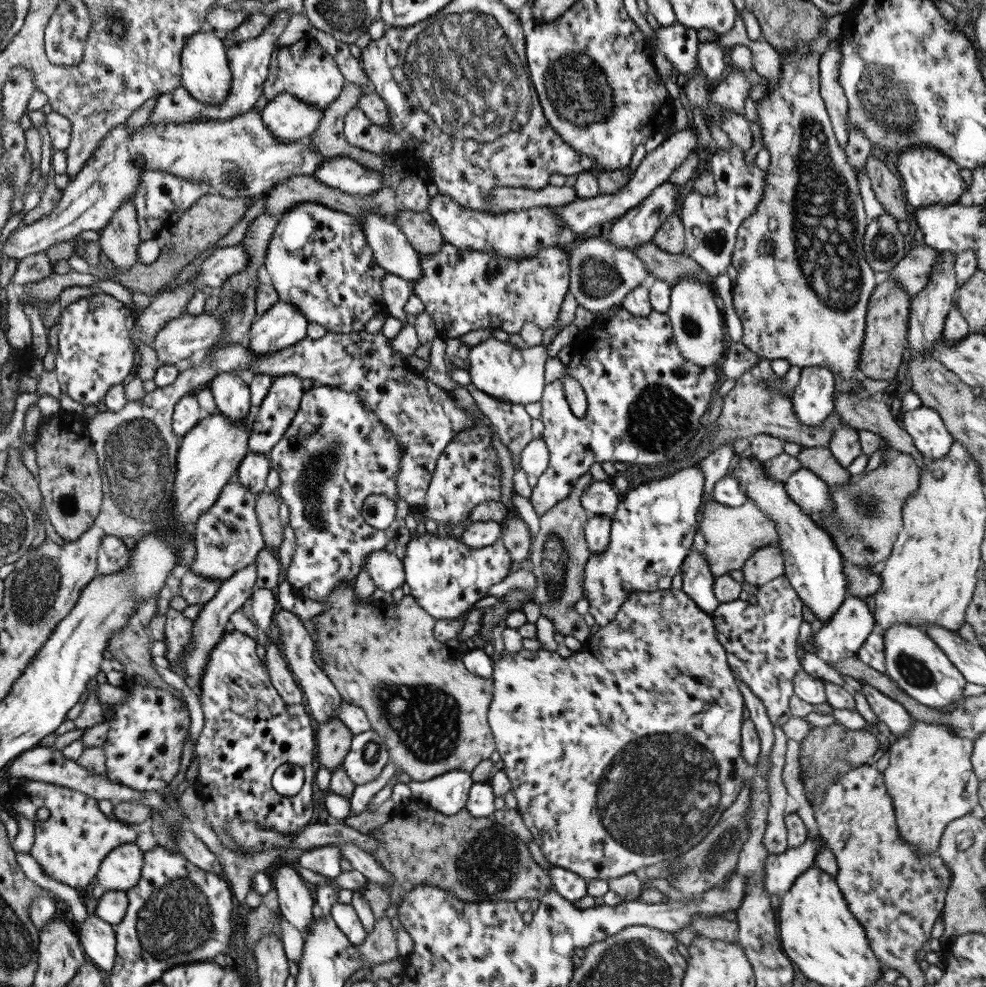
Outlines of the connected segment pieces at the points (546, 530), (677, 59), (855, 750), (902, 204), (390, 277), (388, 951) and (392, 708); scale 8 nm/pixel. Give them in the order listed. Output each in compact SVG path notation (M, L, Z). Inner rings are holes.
M590 472L584 473L574 483L574 490L568 497L554 505L540 517L540 531L532 542L529 552L532 572L537 578L534 603L538 605L541 616L551 620L555 632L562 636L574 636L579 641L588 641L590 627L583 617L583 580L587 561L591 553L585 542L584 528L588 511L580 505L582 488L594 482Z
M677 22L654 31L655 46L673 64L673 68L692 79L699 70L699 40L694 28L686 28Z
M838 723L824 728L812 727L810 733L800 742L800 776L808 799L824 801L826 788L842 778L846 772L871 762L880 748L878 738L868 729L850 730Z
M875 148L866 157L865 173L872 181L874 194L886 212L896 220L908 222L910 220L909 210L906 210L907 200L903 192L903 186L900 180L886 167L882 156L876 152Z
M387 273L382 280L382 298L388 305L388 312L392 317L403 320L406 316L404 304L412 293L412 284L404 277Z
M385 915L378 919L374 930L355 948L358 948L360 960L368 962L370 967L397 958L399 956L397 935L395 928L392 928L390 918Z
M354 579L352 581L347 580L345 584L339 583L337 588L324 600L324 602L329 603L330 607L326 611L310 618L316 627L316 634L313 636L313 640L315 650L318 651L321 660L323 660L323 672L330 677L332 684L338 689L338 692L340 692L346 702L364 709L371 728L384 739L389 759L394 761L396 769L398 768L398 770L408 774L412 781L426 782L426 780L432 780L435 776L440 776L444 772L454 770L471 773L477 764L480 764L486 758L490 758L492 752L496 750L492 728L490 728L487 721L488 707L493 701L493 680L486 680L486 678L480 678L480 676L474 676L474 674L468 672L463 664L462 653L458 650L452 650L445 642L438 642L434 638L434 627L438 620L432 618L420 607L411 595L404 596L398 604L386 604L384 602L362 603L355 598L353 584Z

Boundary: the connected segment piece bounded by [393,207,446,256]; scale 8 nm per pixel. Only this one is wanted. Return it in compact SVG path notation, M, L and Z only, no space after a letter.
M408 208L398 210L398 216L393 219L402 233L408 237L408 242L422 254L438 254L444 246L444 235L436 223L436 219L428 211L412 212Z

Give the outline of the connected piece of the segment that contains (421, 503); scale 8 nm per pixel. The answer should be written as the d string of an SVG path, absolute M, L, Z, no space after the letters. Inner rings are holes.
M365 330L350 334L326 332L318 340L306 337L284 350L264 354L260 358L254 358L248 342L245 342L203 352L201 360L206 365L216 363L221 373L248 368L254 374L268 376L294 374L301 379L317 380L322 386L358 394L364 405L392 429L402 449L400 472L396 476L398 495L413 508L424 508L436 459L458 431L474 427L476 418L458 408L451 392L416 372L408 364L406 357L392 350L390 341L392 339L387 339L381 331L376 334Z

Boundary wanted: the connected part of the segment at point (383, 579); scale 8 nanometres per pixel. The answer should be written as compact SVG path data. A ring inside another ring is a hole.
M385 549L374 552L364 566L374 580L376 588L384 592L394 592L405 584L404 568L394 553L388 553Z

